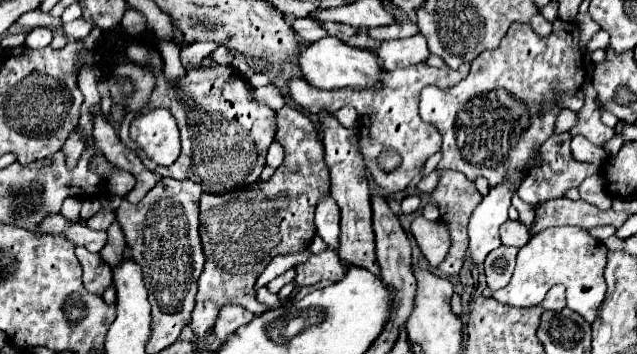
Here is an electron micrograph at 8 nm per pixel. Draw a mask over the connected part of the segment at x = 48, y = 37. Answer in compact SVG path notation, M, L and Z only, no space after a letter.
M38 27L26 35L24 45L30 45L32 49L40 49L40 47L46 47L50 41L52 41L52 31L46 27Z

